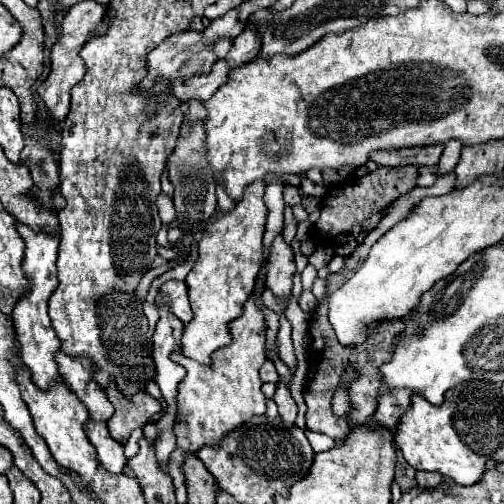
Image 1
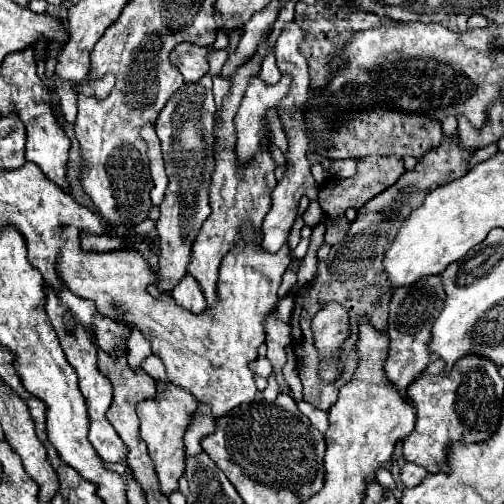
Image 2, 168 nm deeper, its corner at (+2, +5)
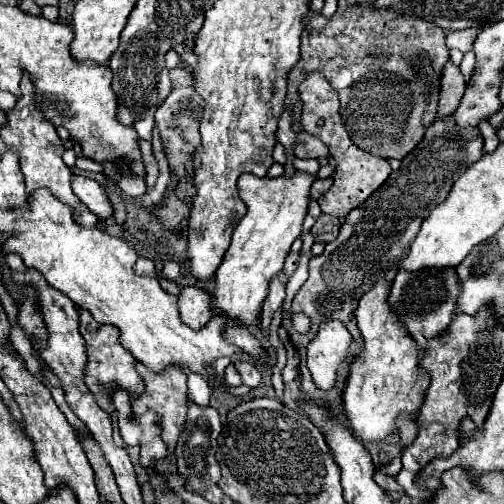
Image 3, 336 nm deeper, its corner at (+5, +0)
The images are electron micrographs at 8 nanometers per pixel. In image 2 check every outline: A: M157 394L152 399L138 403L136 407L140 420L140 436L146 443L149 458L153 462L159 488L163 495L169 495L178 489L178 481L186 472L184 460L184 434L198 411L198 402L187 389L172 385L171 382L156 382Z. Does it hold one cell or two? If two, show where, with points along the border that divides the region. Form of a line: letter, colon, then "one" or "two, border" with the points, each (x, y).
A: one

